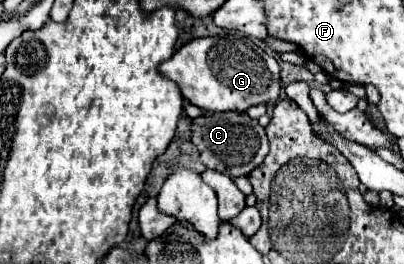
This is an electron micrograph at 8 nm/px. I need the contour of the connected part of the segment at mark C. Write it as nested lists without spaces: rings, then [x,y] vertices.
[[[204,111],[200,117],[192,119],[192,143],[200,151],[200,161],[206,169],[226,173],[228,177],[250,175],[268,155],[268,137],[256,119],[250,119],[246,113],[236,111]]]

